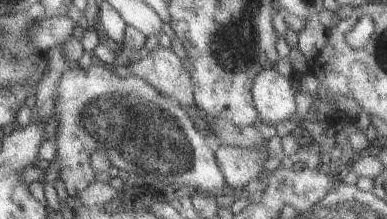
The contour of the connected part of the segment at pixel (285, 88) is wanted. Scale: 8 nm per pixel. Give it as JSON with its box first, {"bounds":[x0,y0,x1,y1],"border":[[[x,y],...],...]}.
{"bounds":[250,68,297,125],"border":[[[275,68],[261,69],[252,80],[250,100],[257,111],[258,120],[274,125],[280,121],[297,120],[294,106],[295,91],[287,77]]]}

